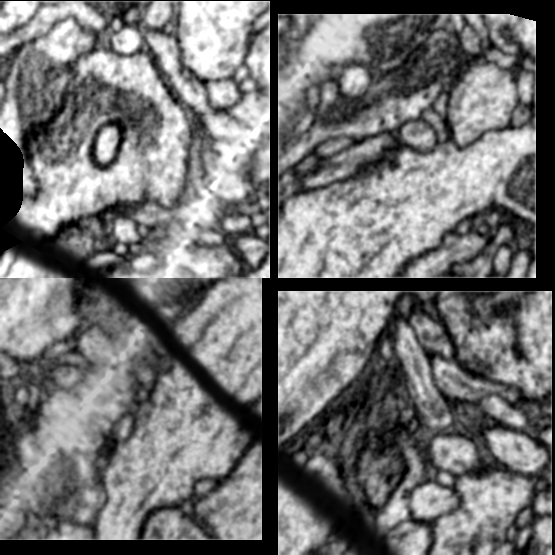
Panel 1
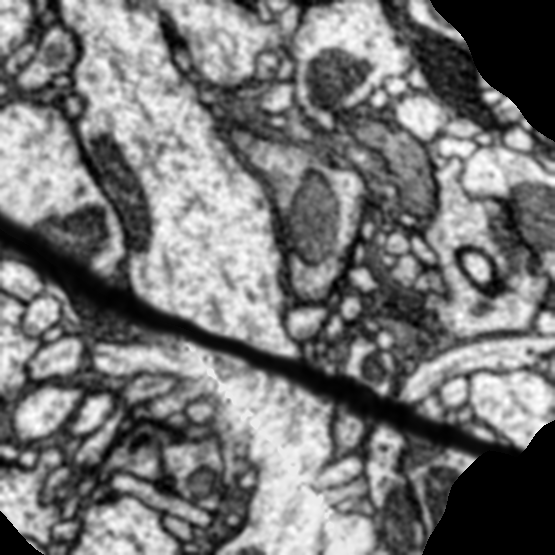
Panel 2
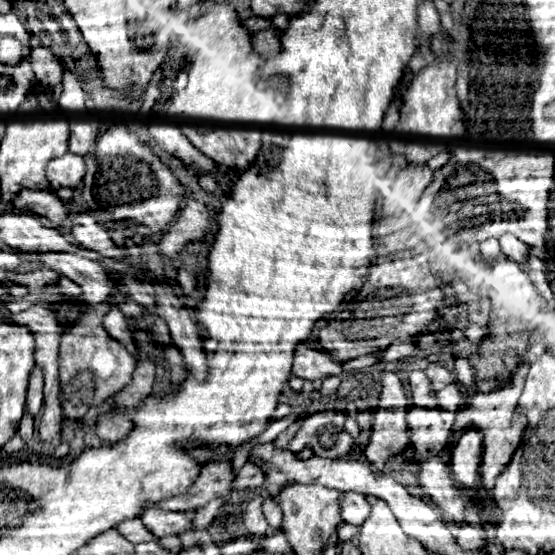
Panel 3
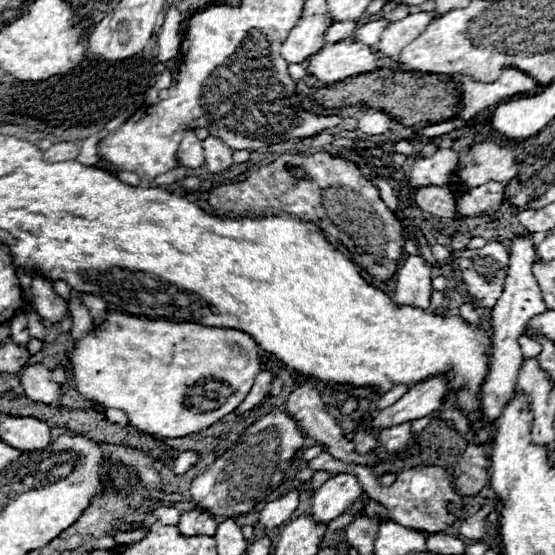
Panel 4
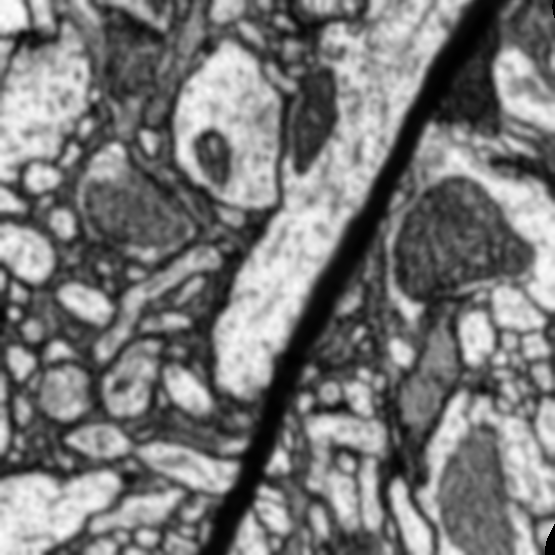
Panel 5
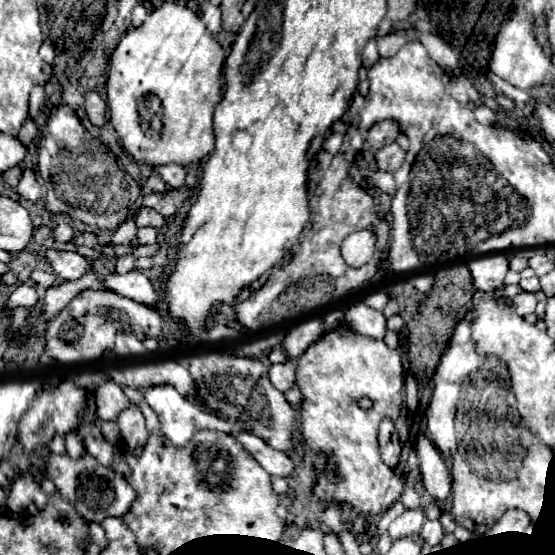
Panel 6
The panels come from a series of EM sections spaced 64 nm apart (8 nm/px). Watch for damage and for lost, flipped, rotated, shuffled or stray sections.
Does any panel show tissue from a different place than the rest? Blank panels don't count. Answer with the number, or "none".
none

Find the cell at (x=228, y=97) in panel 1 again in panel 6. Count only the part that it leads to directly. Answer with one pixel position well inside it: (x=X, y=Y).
(x=279, y=464)

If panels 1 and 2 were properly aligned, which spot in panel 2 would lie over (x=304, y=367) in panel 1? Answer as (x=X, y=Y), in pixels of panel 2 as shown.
(x=185, y=291)

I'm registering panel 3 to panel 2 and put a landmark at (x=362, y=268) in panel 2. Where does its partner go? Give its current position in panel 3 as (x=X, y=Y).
(x=390, y=366)

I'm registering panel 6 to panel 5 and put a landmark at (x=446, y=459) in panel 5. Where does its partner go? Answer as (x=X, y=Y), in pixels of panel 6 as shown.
(x=460, y=379)

